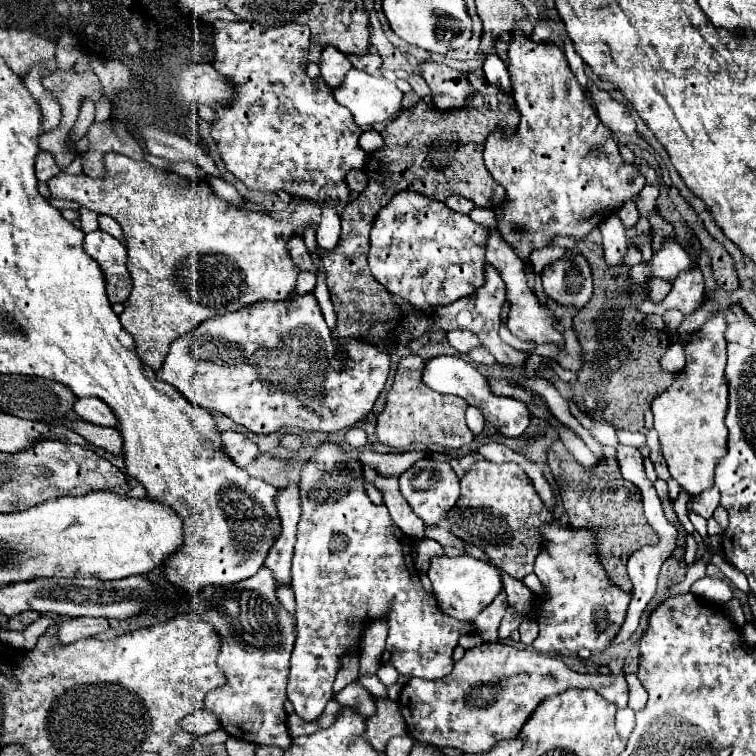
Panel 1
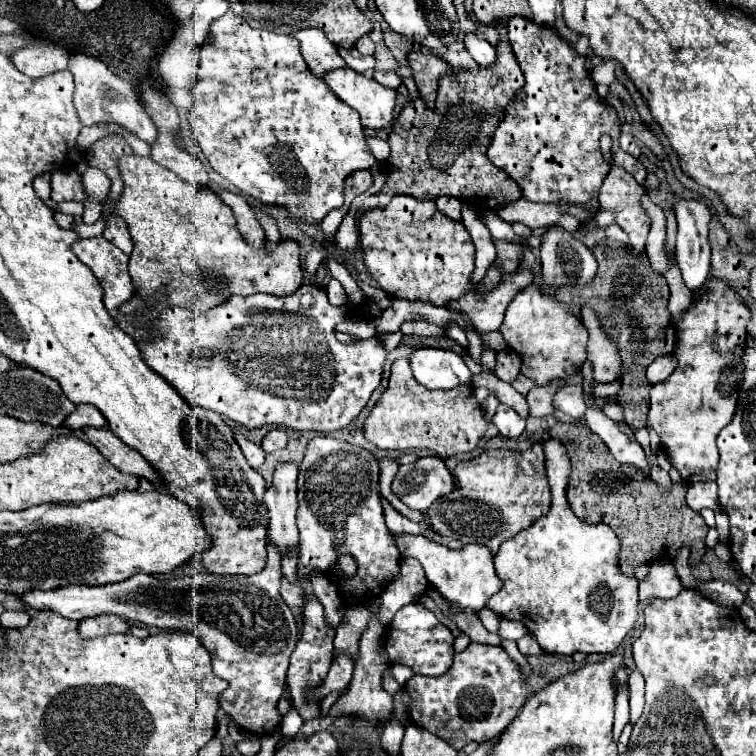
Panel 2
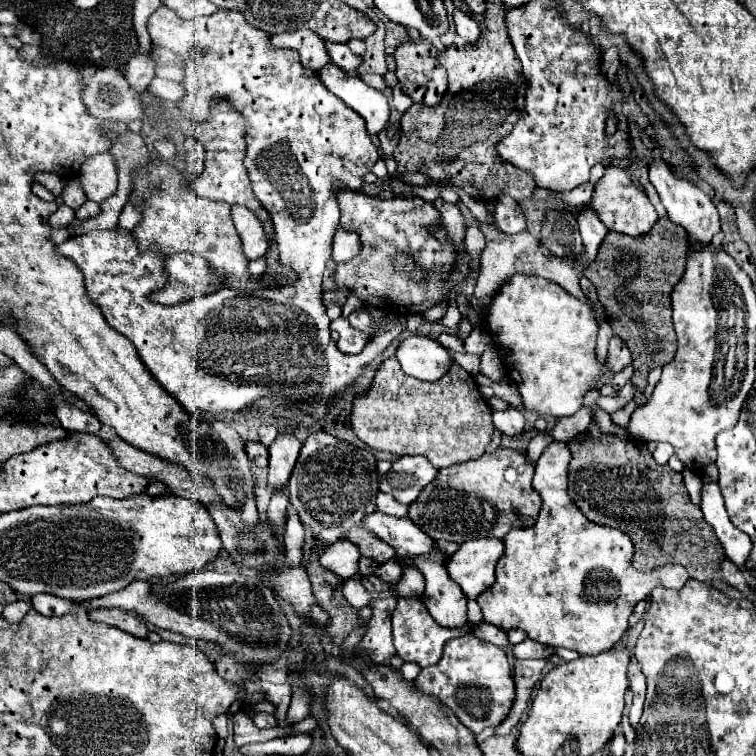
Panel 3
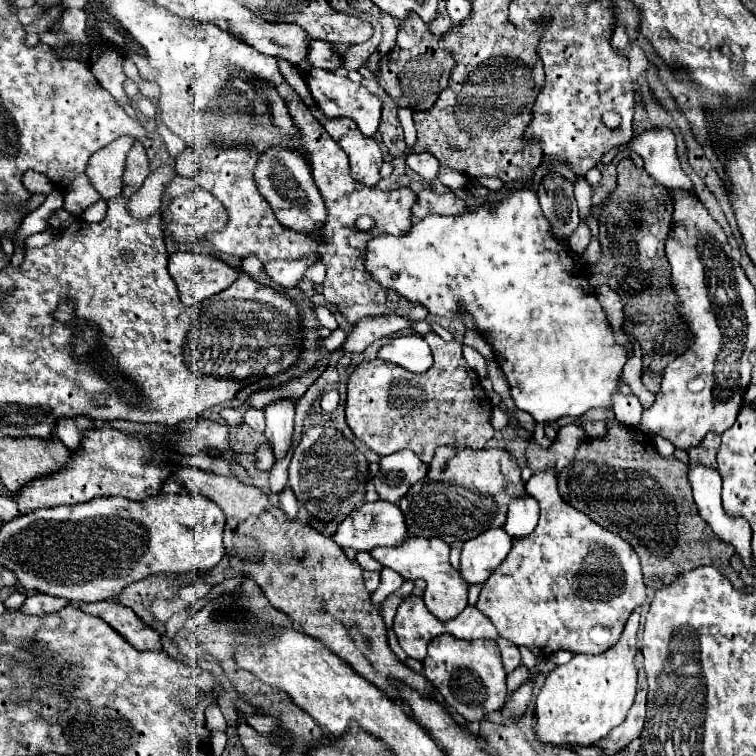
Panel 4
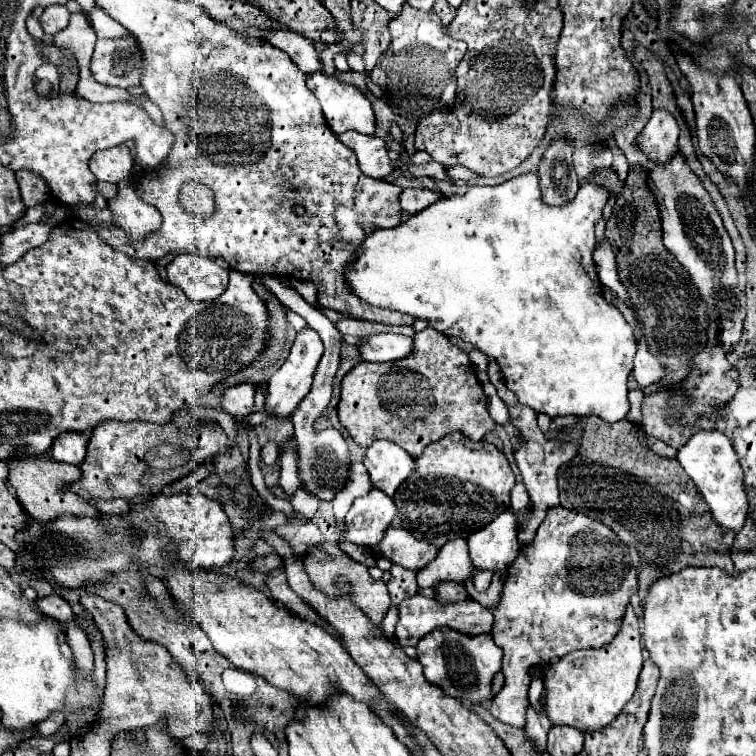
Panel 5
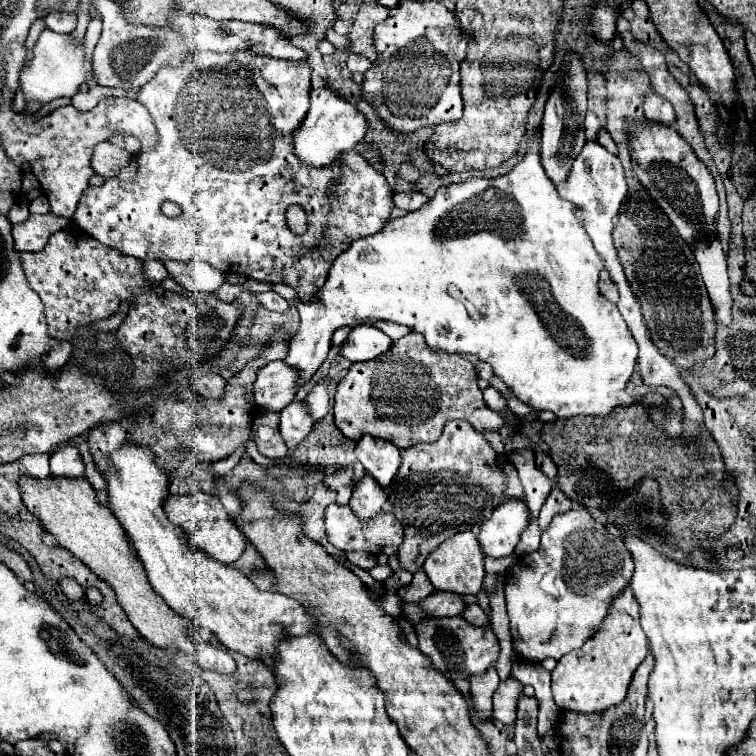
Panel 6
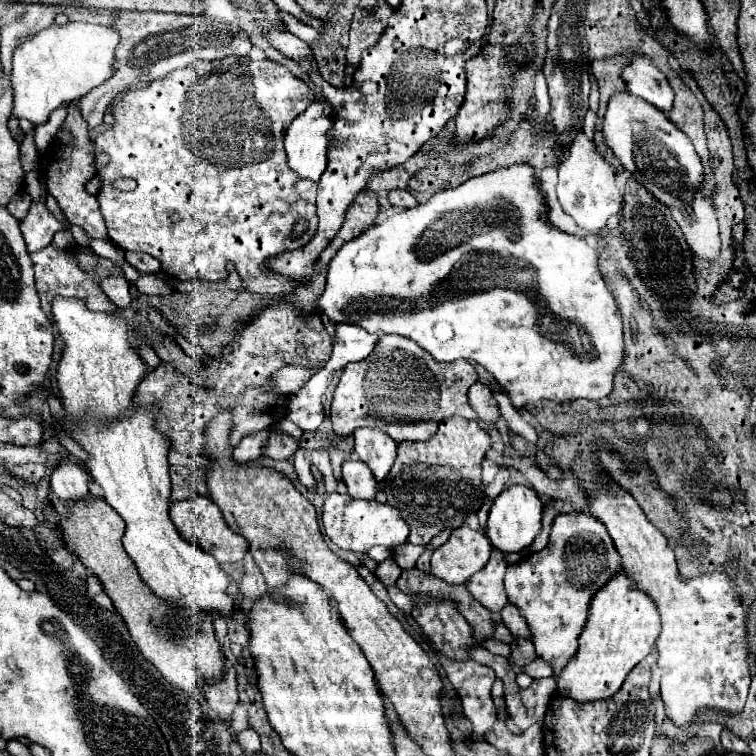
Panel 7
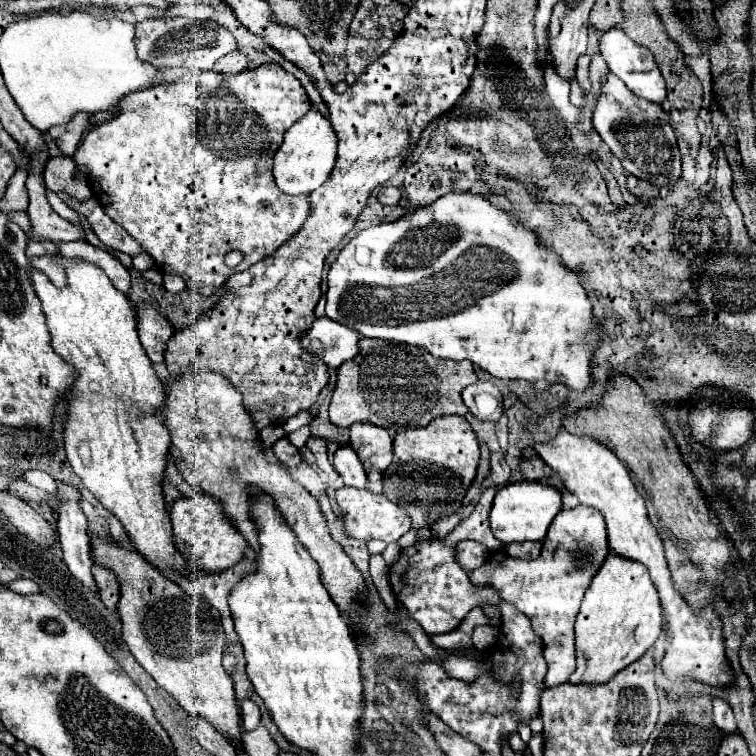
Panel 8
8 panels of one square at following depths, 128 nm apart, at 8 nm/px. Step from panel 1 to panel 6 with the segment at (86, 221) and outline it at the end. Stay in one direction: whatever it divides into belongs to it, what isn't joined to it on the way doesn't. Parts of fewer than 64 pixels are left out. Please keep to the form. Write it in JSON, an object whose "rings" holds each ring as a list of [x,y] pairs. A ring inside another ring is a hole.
{"rings":[[[100,142],[92,154],[92,168],[94,172],[102,174],[106,180],[116,176],[116,172],[126,164],[130,154],[124,148],[114,146],[112,142]]]}

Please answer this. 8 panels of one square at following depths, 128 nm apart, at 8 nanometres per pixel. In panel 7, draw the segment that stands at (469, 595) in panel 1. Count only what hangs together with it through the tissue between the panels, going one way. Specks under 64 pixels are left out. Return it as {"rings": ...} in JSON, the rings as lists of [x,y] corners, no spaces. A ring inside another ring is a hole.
{"rings":[[[346,460],[342,464],[342,480],[348,484],[348,494],[352,498],[372,500],[376,494],[376,480],[362,460]],[[514,484],[514,486],[502,490],[502,494],[494,500],[490,514],[488,514],[486,536],[502,552],[520,552],[520,550],[528,548],[532,544],[532,540],[540,534],[542,510],[544,510],[544,502],[540,500],[540,496],[534,488]]]}

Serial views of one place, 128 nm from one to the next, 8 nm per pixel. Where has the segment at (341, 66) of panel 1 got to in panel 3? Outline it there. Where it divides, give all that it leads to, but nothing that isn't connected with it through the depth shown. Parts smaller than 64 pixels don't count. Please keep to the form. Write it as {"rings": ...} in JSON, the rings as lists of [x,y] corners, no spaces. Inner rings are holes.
{"rings":[[[292,30],[280,34],[268,34],[268,40],[274,48],[292,48],[300,54],[300,62],[304,68],[320,70],[330,62],[328,52],[324,48],[324,40],[312,30]]]}

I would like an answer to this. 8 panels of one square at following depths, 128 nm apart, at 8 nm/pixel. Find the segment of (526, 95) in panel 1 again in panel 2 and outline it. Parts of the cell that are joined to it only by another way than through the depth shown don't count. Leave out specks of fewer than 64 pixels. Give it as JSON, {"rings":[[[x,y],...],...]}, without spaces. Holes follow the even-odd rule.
{"rings":[[[520,16],[508,20],[508,40],[526,82],[494,132],[488,158],[518,182],[526,200],[556,202],[562,214],[578,216],[582,224],[594,220],[600,184],[614,164],[630,172],[640,184],[644,184],[648,172],[634,156],[620,148],[618,114],[598,96],[586,68],[586,58],[570,42],[550,26]],[[602,134],[612,138],[612,162],[606,162],[600,152]]]}

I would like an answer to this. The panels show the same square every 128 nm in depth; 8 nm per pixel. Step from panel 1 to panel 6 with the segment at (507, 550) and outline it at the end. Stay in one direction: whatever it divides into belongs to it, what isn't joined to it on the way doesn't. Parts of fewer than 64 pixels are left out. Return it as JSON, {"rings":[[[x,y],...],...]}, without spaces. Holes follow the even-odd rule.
{"rings":[[[466,420],[446,422],[442,436],[432,444],[416,444],[412,448],[404,448],[400,470],[392,480],[392,484],[388,486],[390,502],[394,504],[396,516],[404,524],[404,532],[406,532],[404,544],[398,550],[400,566],[414,574],[422,566],[426,554],[430,554],[438,544],[442,544],[444,540],[448,540],[460,530],[474,528],[480,522],[488,520],[492,510],[504,502],[506,484],[508,484],[506,476],[496,466],[494,448],[484,438],[484,434],[482,432],[478,434],[476,428]]]}

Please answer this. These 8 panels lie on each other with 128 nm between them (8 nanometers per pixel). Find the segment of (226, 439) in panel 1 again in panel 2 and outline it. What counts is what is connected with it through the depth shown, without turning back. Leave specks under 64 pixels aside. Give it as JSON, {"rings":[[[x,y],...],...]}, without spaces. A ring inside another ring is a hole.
{"rings":[[[236,434],[234,438],[236,438],[238,446],[242,448],[242,452],[244,452],[244,456],[246,456],[246,460],[248,460],[248,464],[250,464],[252,468],[260,468],[260,466],[264,464],[264,458],[266,458],[266,454],[264,454],[264,450],[260,448],[260,444],[256,444],[256,442],[248,440],[248,438],[246,438],[246,436],[242,436],[242,434]]]}

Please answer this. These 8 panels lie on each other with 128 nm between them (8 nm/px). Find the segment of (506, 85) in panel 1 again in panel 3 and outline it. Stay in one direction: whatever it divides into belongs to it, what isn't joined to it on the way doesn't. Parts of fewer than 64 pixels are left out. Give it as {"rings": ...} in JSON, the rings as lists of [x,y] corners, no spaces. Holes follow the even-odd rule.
{"rings":[[[454,10],[452,20],[454,20],[454,26],[456,26],[456,32],[458,32],[460,40],[464,40],[464,42],[478,40],[478,36],[480,36],[480,24],[476,22],[476,18],[472,18],[468,12]]]}

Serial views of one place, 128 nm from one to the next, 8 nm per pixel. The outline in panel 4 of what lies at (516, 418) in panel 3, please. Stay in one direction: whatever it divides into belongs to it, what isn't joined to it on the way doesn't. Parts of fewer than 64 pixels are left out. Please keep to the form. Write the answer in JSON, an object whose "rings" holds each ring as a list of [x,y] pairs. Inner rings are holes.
{"rings":[[[494,406],[492,408],[492,426],[496,430],[502,430],[506,424],[508,424],[508,414],[501,407]]]}

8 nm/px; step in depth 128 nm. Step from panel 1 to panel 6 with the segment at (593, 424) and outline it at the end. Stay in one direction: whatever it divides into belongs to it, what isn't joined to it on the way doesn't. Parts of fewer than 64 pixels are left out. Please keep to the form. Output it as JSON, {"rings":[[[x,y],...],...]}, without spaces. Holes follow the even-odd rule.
{"rings":[[[540,126],[532,130],[524,158],[508,174],[498,176],[498,178],[470,178],[460,184],[442,186],[442,188],[438,188],[436,196],[430,202],[426,202],[422,208],[408,212],[404,216],[398,216],[398,218],[390,218],[380,232],[352,242],[350,248],[344,250],[334,260],[330,274],[326,278],[326,284],[320,288],[320,292],[316,292],[314,302],[300,302],[290,286],[274,286],[272,288],[282,298],[296,300],[296,308],[300,312],[300,328],[294,334],[294,338],[290,342],[290,352],[284,360],[292,368],[298,368],[300,386],[304,386],[312,378],[312,374],[320,368],[320,364],[326,360],[328,340],[332,338],[336,328],[350,326],[350,324],[370,324],[370,322],[378,322],[378,320],[388,320],[388,322],[408,326],[412,332],[422,334],[426,344],[432,350],[440,350],[440,352],[448,352],[448,354],[470,354],[482,362],[488,362],[492,366],[494,374],[498,378],[502,378],[502,382],[510,388],[510,392],[534,410],[552,410],[558,418],[570,418],[570,416],[578,416],[578,414],[606,416],[612,412],[612,408],[620,406],[616,394],[624,390],[630,374],[634,372],[638,346],[636,346],[636,340],[632,338],[628,324],[620,316],[620,310],[616,308],[616,304],[608,302],[598,290],[598,276],[604,270],[604,260],[600,260],[600,254],[594,250],[586,230],[582,228],[582,222],[574,216],[574,212],[572,212],[574,206],[568,200],[558,198],[554,184],[548,180],[544,168],[540,168],[540,138],[538,136],[540,136]]]}

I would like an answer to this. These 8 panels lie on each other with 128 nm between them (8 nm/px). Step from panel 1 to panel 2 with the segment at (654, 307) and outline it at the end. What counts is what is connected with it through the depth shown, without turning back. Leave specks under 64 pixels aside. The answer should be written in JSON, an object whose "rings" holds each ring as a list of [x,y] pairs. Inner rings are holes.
{"rings":[[[672,196],[672,210],[678,220],[678,240],[676,240],[676,260],[682,272],[682,278],[690,290],[700,288],[710,274],[710,244],[708,244],[708,226],[714,218],[712,210],[702,200],[686,200],[680,196]]]}

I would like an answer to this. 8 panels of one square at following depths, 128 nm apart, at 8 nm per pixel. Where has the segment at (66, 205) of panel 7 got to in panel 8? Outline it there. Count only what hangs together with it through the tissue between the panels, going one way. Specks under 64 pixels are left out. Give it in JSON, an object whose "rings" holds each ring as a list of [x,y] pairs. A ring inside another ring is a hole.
{"rings":[[[60,194],[60,196],[66,200],[66,204],[68,204],[72,210],[76,210],[78,214],[82,214],[82,216],[88,220],[88,224],[92,226],[94,234],[98,236],[98,240],[100,240],[104,246],[116,248],[116,250],[120,250],[120,252],[124,252],[124,254],[130,254],[130,256],[136,256],[136,254],[142,254],[142,252],[144,252],[144,248],[142,248],[140,244],[136,244],[136,240],[132,240],[132,238],[124,232],[124,228],[120,228],[116,222],[112,222],[112,220],[106,216],[106,212],[102,212],[100,204],[98,204],[94,198],[90,198],[88,202],[82,202],[82,204],[80,204],[78,200],[74,200],[74,198],[66,196],[66,194]]]}

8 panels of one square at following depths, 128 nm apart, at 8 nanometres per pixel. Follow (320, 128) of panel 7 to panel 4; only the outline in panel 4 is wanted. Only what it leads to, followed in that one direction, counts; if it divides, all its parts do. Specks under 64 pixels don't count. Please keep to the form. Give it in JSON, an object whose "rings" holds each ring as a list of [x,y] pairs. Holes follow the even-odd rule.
{"rings":[[[314,68],[308,72],[308,88],[312,92],[312,100],[316,100],[316,106],[324,112],[324,116],[328,116],[330,120],[334,120],[336,116],[348,116],[350,120],[356,120],[356,126],[362,126],[364,136],[376,134],[380,124],[382,102],[374,94],[370,94],[362,84],[352,82],[346,76]]]}

